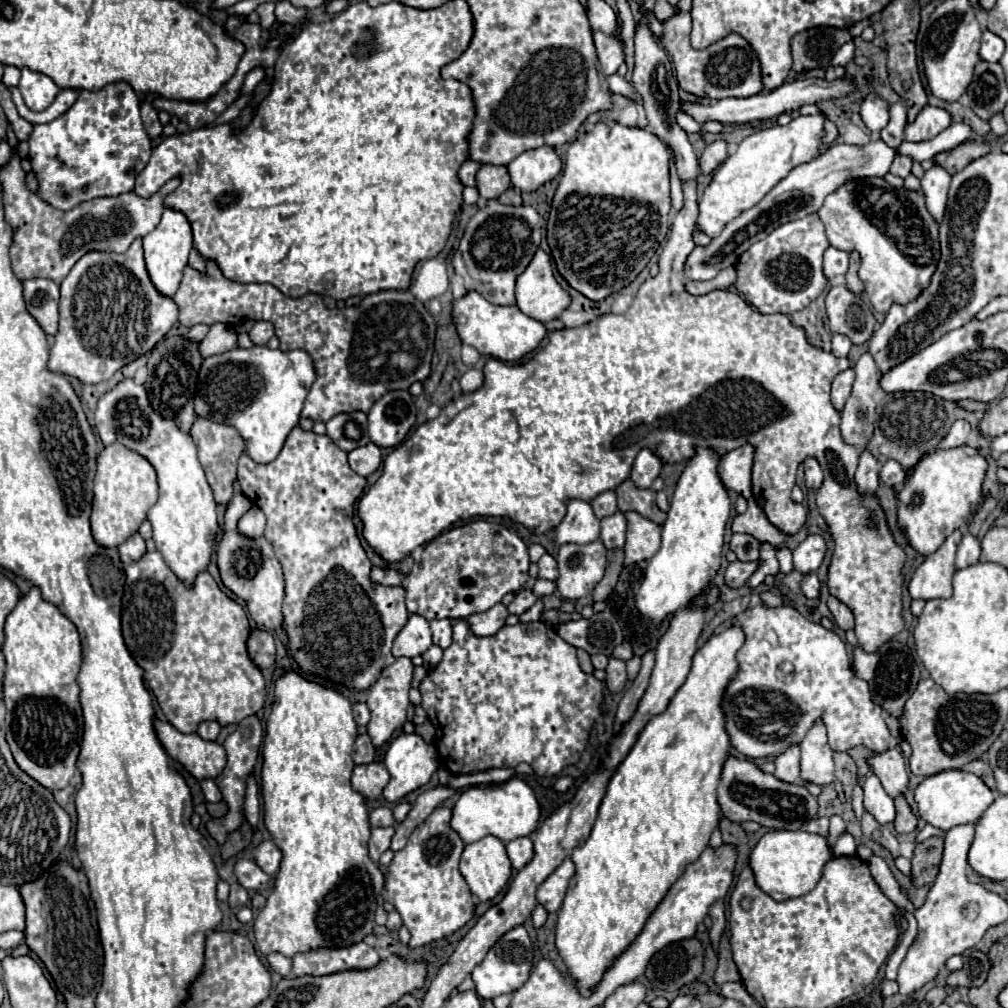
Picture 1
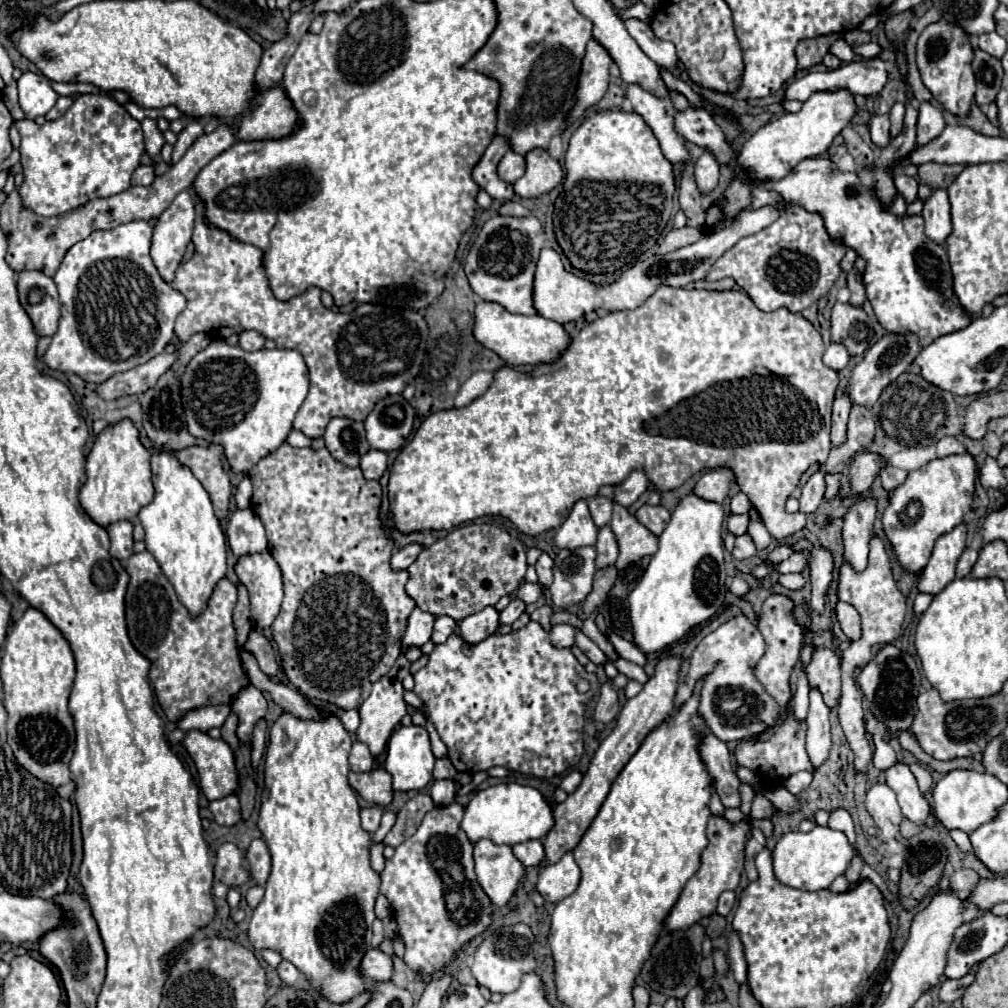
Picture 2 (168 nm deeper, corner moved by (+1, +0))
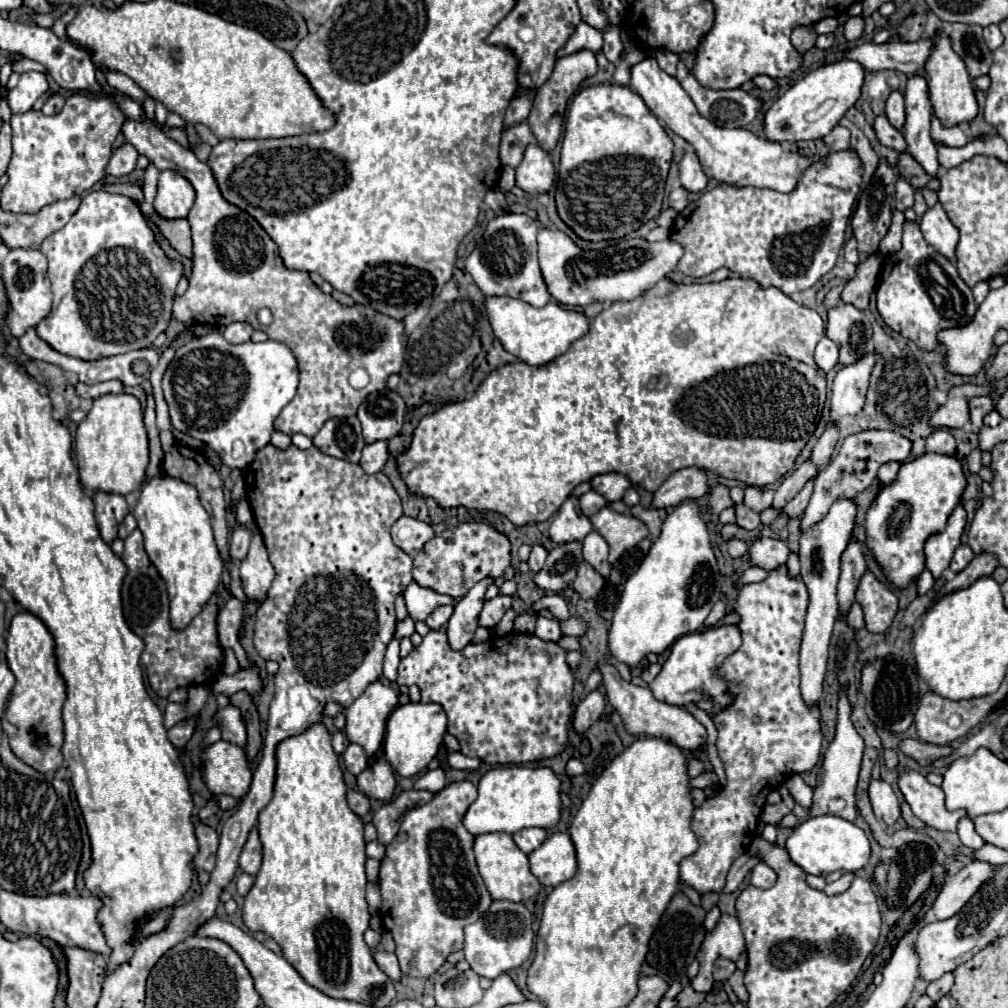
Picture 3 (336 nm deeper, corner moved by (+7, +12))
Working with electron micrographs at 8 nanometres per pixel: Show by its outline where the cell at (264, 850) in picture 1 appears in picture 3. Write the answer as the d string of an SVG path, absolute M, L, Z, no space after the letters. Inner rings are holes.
M257 828L251 830L247 844L243 846L243 852L239 856L239 868L251 876L255 876L261 868L261 842Z

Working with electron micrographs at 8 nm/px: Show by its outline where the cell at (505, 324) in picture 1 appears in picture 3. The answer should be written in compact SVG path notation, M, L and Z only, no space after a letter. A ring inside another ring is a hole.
M507 296L487 298L487 314L491 328L501 340L503 348L531 366L541 366L561 356L577 338L585 336L589 330L589 318L583 312L565 310L557 302L549 302L543 308L535 308L523 300Z

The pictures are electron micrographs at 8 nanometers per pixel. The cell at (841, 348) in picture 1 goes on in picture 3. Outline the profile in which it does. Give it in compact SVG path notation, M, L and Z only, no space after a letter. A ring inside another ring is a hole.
M827 336L821 338L821 342L817 344L815 348L815 362L821 370L829 372L835 364L837 364L837 358L839 358L839 348L833 340L829 340Z

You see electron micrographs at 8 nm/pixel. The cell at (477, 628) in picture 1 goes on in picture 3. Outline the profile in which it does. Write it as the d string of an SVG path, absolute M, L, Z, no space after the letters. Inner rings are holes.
M485 578L481 580L479 584L475 584L467 596L463 596L457 604L455 604L455 612L453 616L449 618L449 624L447 624L447 640L449 640L449 646L453 650L463 650L471 638L473 638L473 632L477 628L477 616L479 616L479 610L483 608L483 594L485 594L485 588L491 584L493 580L491 578Z

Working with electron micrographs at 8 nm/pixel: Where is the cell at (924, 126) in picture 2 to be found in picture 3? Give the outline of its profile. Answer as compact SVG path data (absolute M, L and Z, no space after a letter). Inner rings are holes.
M911 76L907 80L905 88L905 140L909 146L909 154L923 166L923 170L929 176L937 176L939 162L937 162L937 150L935 142L929 134L929 112L931 112L931 100L929 100L929 88L927 80L923 76Z

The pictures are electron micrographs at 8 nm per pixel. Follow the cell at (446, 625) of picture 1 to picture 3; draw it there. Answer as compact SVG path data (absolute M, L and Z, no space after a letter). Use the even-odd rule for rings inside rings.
M439 606L439 608L435 608L435 610L427 616L425 624L427 624L431 630L441 630L441 628L447 624L447 620L451 618L451 614L453 614L453 606Z

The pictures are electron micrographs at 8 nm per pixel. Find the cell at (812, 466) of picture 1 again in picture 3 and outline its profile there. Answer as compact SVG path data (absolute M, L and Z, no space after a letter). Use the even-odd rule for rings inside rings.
M809 480L809 482L803 486L803 490L801 490L791 502L787 502L787 506L783 508L783 514L787 514L789 518L799 518L799 516L805 512L807 504L809 504L811 490L813 490L813 480Z

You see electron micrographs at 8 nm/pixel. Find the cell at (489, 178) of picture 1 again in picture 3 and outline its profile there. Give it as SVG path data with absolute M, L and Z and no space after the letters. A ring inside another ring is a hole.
M527 122L509 126L501 138L501 164L513 168L519 166L519 162L523 160L523 152L531 142L535 142L535 136L529 130Z

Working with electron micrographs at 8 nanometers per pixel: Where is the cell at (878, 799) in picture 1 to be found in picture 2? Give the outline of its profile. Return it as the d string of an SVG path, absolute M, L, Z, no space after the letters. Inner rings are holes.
M875 782L867 790L865 808L867 808L867 812L873 816L873 820L877 824L889 820L891 824L899 826L899 822L903 820L903 814L899 810L897 800L895 800L895 792L887 784L881 784L881 782Z

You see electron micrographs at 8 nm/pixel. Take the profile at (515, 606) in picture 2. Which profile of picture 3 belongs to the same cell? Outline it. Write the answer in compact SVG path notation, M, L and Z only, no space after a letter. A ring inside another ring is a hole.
M497 596L491 600L485 600L483 610L479 612L479 626L483 628L495 628L495 624L503 618L503 614L511 608L513 598L511 596Z

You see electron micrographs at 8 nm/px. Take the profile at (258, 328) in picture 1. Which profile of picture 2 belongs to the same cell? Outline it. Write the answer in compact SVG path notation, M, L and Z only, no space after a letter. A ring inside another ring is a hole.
M245 330L245 332L239 334L239 346L243 350L249 350L249 352L261 350L263 344L265 344L265 336L261 332L257 332L257 330Z

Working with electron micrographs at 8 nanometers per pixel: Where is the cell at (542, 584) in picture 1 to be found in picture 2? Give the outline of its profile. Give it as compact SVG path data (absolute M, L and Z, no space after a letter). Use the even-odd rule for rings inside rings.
M523 582L521 588L519 588L519 592L517 592L517 596L519 596L525 604L533 604L533 602L537 602L541 594L543 594L543 590L541 590L541 584L539 584L539 582L535 582L535 584L527 584L527 582Z

